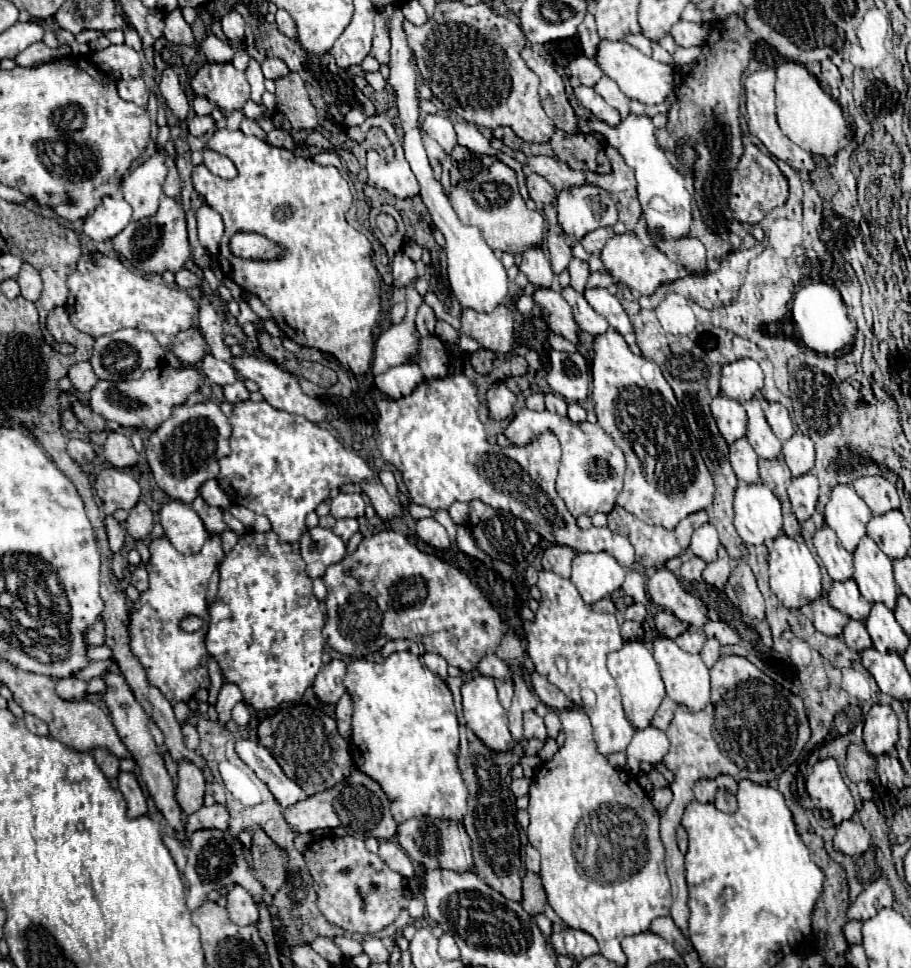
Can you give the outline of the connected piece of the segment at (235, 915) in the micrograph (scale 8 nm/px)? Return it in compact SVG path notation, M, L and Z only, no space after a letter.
M234 886L228 892L228 914L230 914L230 920L238 926L258 924L258 918L260 918L256 902L242 886Z

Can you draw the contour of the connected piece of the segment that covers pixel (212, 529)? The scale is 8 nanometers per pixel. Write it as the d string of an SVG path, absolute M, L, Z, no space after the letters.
M198 496L192 502L192 508L198 512L198 516L202 518L202 522L204 522L204 526L206 526L206 530L210 534L220 534L220 532L224 532L228 528L224 524L224 520L222 520L222 510L220 508L214 508L214 506L208 506L202 496Z

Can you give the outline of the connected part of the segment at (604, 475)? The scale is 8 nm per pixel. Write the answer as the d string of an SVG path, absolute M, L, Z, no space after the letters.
M520 410L508 424L504 434L514 442L514 446L522 446L530 440L530 436L536 436L544 430L552 430L562 444L562 462L556 479L556 490L558 496L566 502L570 514L574 518L578 518L580 514L594 516L596 512L608 514L616 506L616 496L622 490L622 476L626 468L626 460L620 446L598 424L572 424L568 418L562 418L548 410Z

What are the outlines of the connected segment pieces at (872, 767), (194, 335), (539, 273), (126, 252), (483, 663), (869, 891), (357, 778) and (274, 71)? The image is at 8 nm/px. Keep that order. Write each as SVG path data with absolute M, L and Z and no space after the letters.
M850 744L846 774L852 782L860 782L860 780L870 782L876 776L876 758L866 748L862 748L858 744Z
M192 326L190 330L182 330L182 332L176 334L174 346L172 346L172 354L176 358L180 358L184 364L200 362L206 352L208 352L206 350L206 340L198 332L198 328Z
M532 248L522 254L520 272L524 272L536 288L550 288L552 278L554 278L550 262L540 248Z
M164 196L160 200L160 208L152 218L142 218L138 222L130 222L120 234L112 238L112 246L116 252L120 252L128 262L132 262L136 268L150 272L150 274L162 274L164 270L176 272L180 270L186 260L190 258L190 246L186 236L186 220L184 210L176 198Z
M490 654L490 656L482 658L474 672L484 674L484 676L492 676L492 678L496 678L496 680L508 680L508 678L514 676L512 666L506 664L506 662L502 662L496 654Z
M878 878L864 888L864 892L852 902L848 910L848 918L864 922L868 918L874 918L874 914L878 914L882 906L890 906L890 908L894 906L894 894L886 878Z
M352 768L352 776L340 782L338 786L324 790L320 794L314 794L296 806L290 806L284 810L286 822L296 832L314 832L314 830L332 830L336 826L346 828L346 832L354 838L376 838L376 840L390 840L396 836L398 822L394 820L390 812L390 800L382 792L380 784L362 774L360 770Z
M266 58L266 60L262 62L262 72L264 72L264 76L270 78L270 80L278 80L278 78L284 78L284 76L290 74L288 66L286 66L280 58Z

